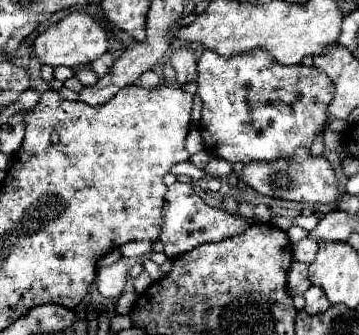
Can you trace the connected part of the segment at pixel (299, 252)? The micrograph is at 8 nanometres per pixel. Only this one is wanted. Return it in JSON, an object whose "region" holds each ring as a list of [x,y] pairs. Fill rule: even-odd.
{"region":[[[303,239],[299,243],[293,243],[293,259],[295,261],[311,263],[315,259],[315,253],[317,253],[317,243],[313,243],[311,239]]]}

